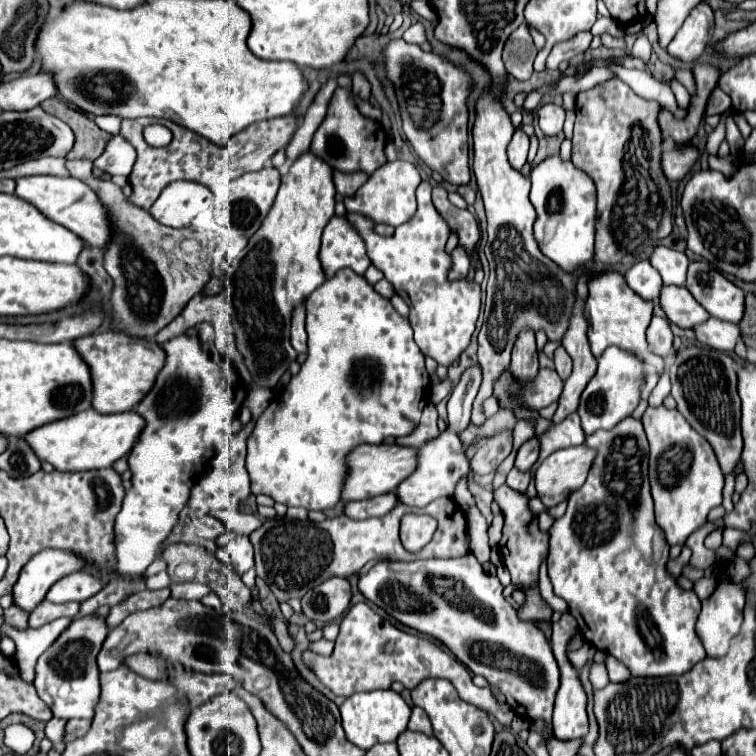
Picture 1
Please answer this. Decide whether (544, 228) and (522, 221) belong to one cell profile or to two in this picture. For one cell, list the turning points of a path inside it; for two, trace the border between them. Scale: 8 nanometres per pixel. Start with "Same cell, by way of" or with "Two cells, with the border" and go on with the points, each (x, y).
Two cells, with the border (531, 183), (529, 197), (537, 214), (536, 223), (533, 225), (534, 238), (536, 238), (537, 243), (540, 245), (540, 250), (550, 260), (560, 265)

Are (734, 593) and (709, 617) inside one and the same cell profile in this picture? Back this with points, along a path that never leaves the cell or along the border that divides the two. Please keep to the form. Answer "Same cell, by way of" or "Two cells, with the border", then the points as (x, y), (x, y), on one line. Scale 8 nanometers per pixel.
Same cell, by way of (711, 617)

